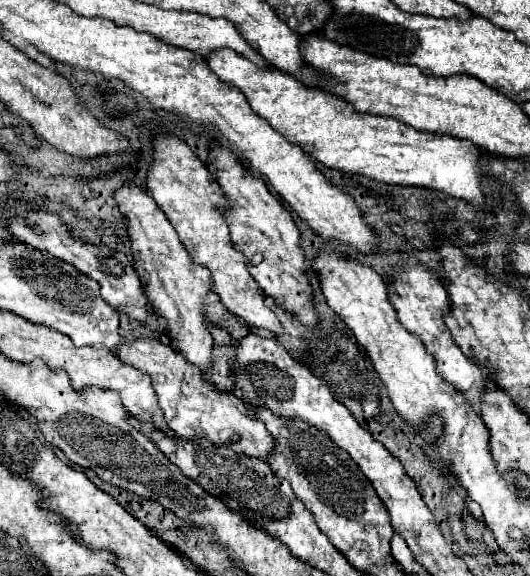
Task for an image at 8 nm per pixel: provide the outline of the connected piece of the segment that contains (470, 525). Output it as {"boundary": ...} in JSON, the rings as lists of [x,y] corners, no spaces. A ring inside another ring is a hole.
{"boundary":[[[465,509],[461,513],[461,521],[463,521],[463,527],[465,527],[465,533],[467,533],[469,541],[483,541],[483,531],[485,531],[485,523],[483,521],[473,517],[469,513],[469,509]]]}

